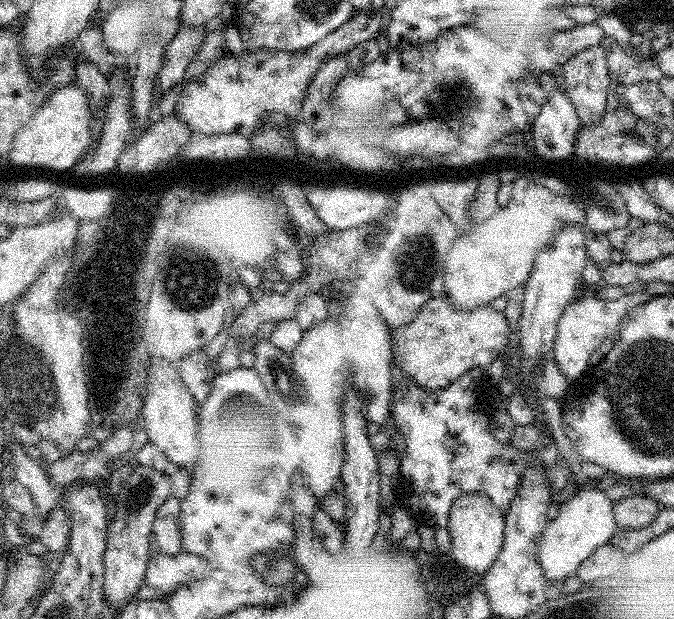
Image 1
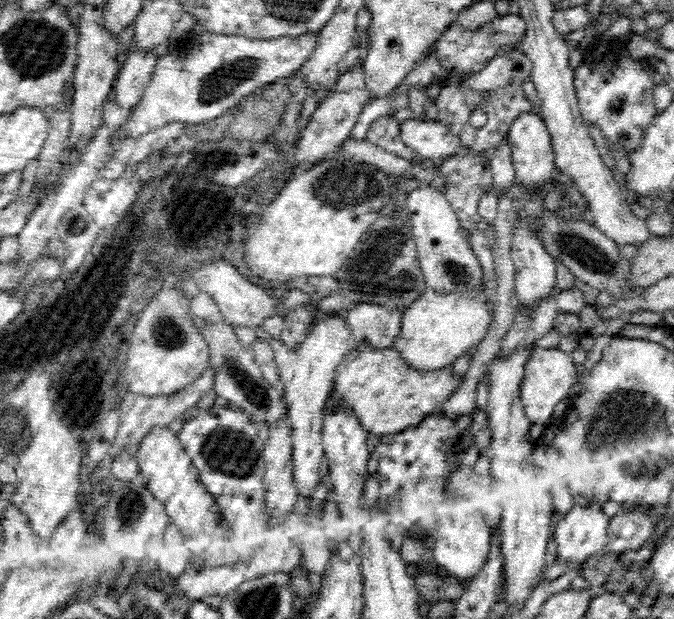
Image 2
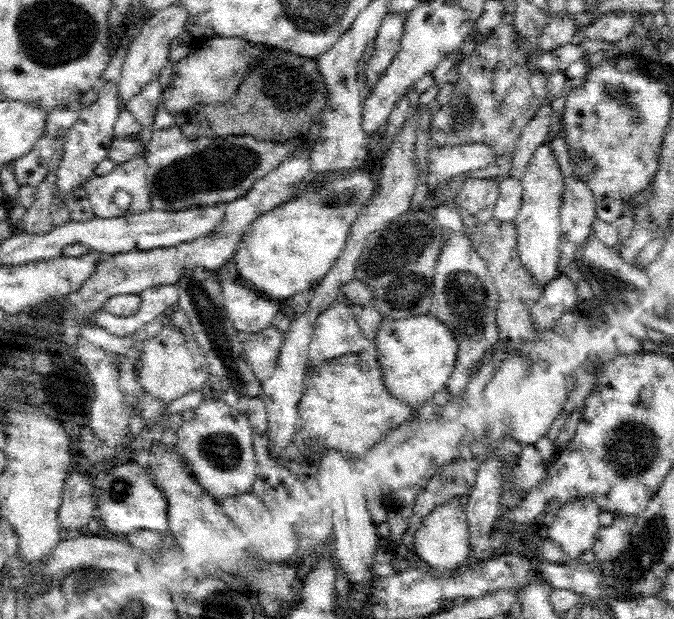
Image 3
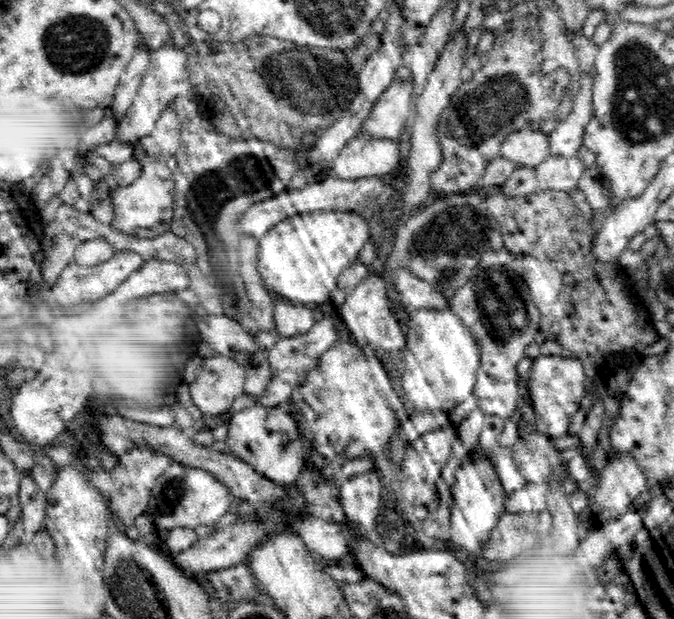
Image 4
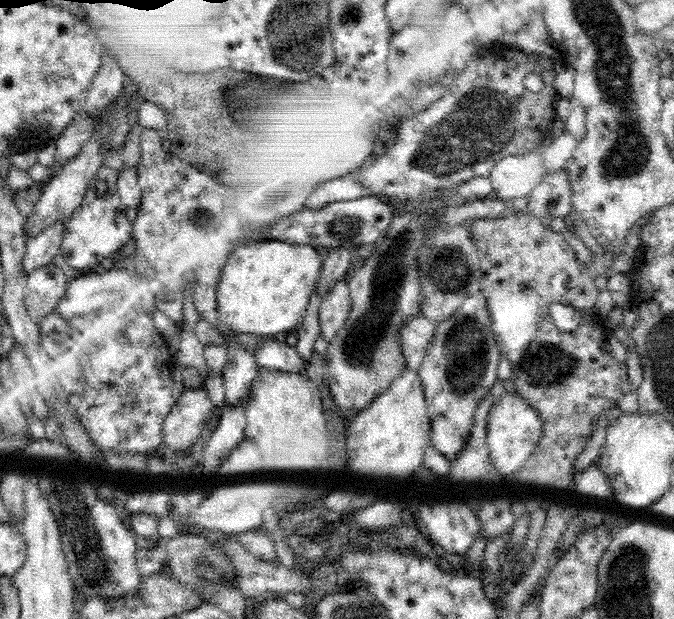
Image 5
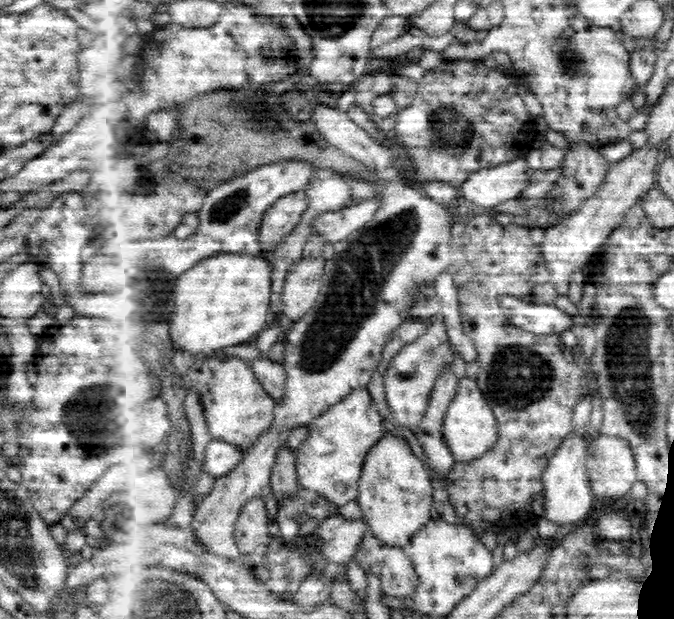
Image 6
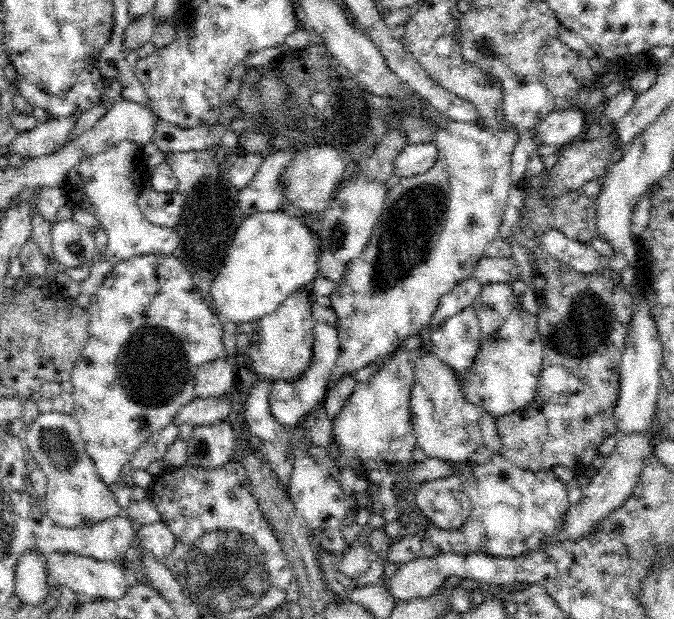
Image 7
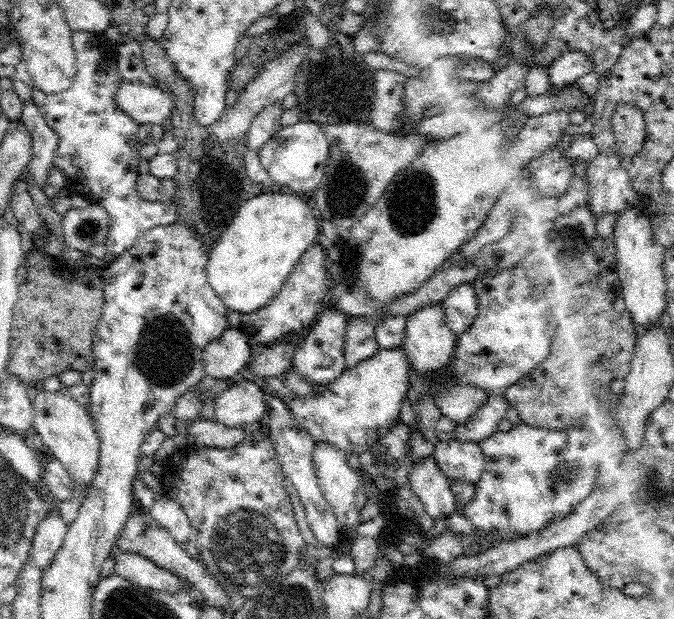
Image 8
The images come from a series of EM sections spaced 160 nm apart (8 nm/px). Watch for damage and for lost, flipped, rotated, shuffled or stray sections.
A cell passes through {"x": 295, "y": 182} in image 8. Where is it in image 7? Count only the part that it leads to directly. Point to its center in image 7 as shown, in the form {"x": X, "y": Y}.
{"x": 311, "y": 183}

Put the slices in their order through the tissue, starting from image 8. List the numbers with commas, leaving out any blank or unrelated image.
8, 7, 6, 5, 4, 3, 2, 1

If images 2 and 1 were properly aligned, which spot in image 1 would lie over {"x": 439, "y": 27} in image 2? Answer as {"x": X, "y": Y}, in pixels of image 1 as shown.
{"x": 466, "y": 31}

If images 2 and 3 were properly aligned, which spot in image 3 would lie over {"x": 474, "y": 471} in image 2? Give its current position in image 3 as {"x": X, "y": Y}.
{"x": 476, "y": 475}

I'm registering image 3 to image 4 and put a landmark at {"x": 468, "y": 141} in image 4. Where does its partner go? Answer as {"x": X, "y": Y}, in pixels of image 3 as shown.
{"x": 442, "y": 152}

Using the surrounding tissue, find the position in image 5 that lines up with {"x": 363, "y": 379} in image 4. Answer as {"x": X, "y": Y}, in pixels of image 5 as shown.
{"x": 328, "y": 418}

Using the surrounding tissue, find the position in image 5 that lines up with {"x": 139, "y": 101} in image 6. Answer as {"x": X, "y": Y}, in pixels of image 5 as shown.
{"x": 161, "y": 102}

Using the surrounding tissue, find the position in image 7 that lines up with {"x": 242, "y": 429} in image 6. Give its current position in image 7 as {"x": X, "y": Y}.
{"x": 299, "y": 381}

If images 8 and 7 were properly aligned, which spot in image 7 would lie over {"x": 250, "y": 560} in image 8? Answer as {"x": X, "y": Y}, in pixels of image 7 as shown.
{"x": 228, "y": 583}

